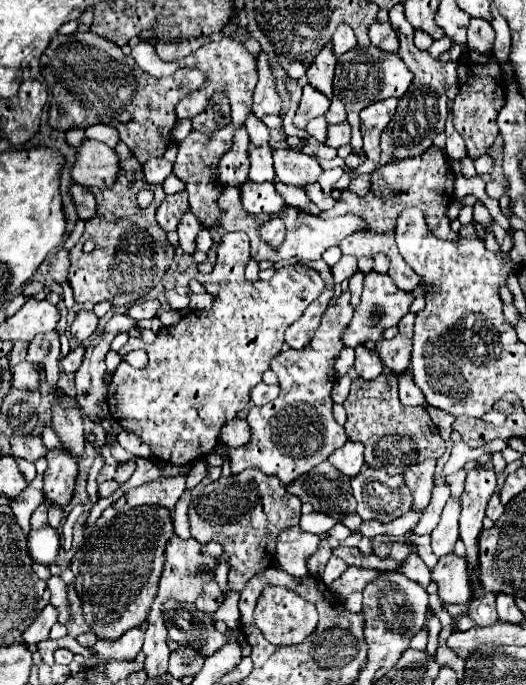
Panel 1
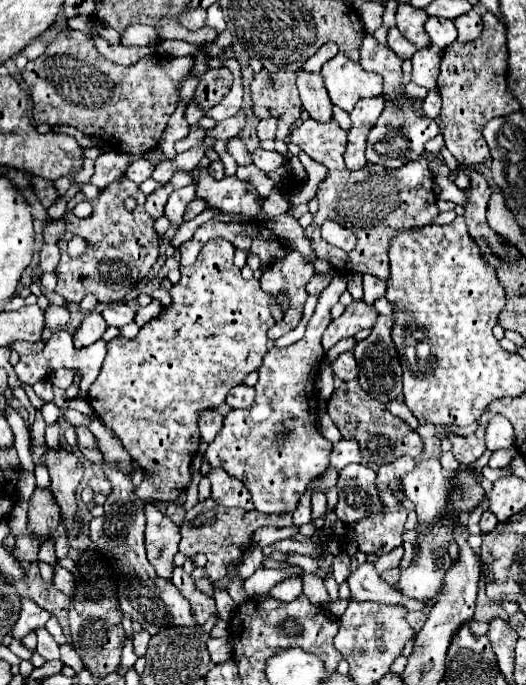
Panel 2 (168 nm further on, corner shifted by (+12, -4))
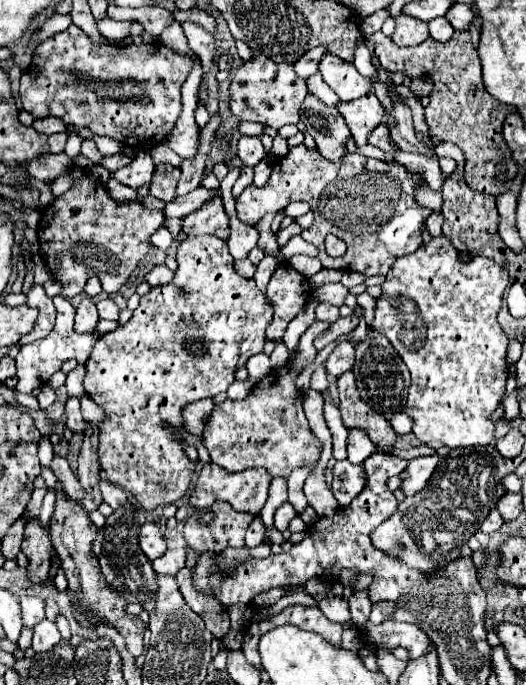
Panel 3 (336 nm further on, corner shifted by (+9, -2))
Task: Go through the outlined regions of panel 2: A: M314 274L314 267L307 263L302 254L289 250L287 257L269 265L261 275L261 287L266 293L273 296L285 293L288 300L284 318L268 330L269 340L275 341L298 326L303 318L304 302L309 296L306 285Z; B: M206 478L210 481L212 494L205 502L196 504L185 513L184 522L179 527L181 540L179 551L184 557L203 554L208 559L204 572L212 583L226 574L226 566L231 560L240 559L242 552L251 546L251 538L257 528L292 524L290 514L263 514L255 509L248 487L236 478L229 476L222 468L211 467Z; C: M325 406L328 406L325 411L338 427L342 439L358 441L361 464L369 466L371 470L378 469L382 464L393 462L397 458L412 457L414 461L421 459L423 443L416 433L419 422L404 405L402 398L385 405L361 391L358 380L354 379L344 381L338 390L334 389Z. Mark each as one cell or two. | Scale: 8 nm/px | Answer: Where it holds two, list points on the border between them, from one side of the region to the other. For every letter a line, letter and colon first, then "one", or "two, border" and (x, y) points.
A: one
B: two, border (211, 496), (214, 502), (224, 506), (234, 506), (244, 510), (254, 509)
C: two, border (386, 405), (385, 408), (388, 411), (399, 417), (415, 432)

